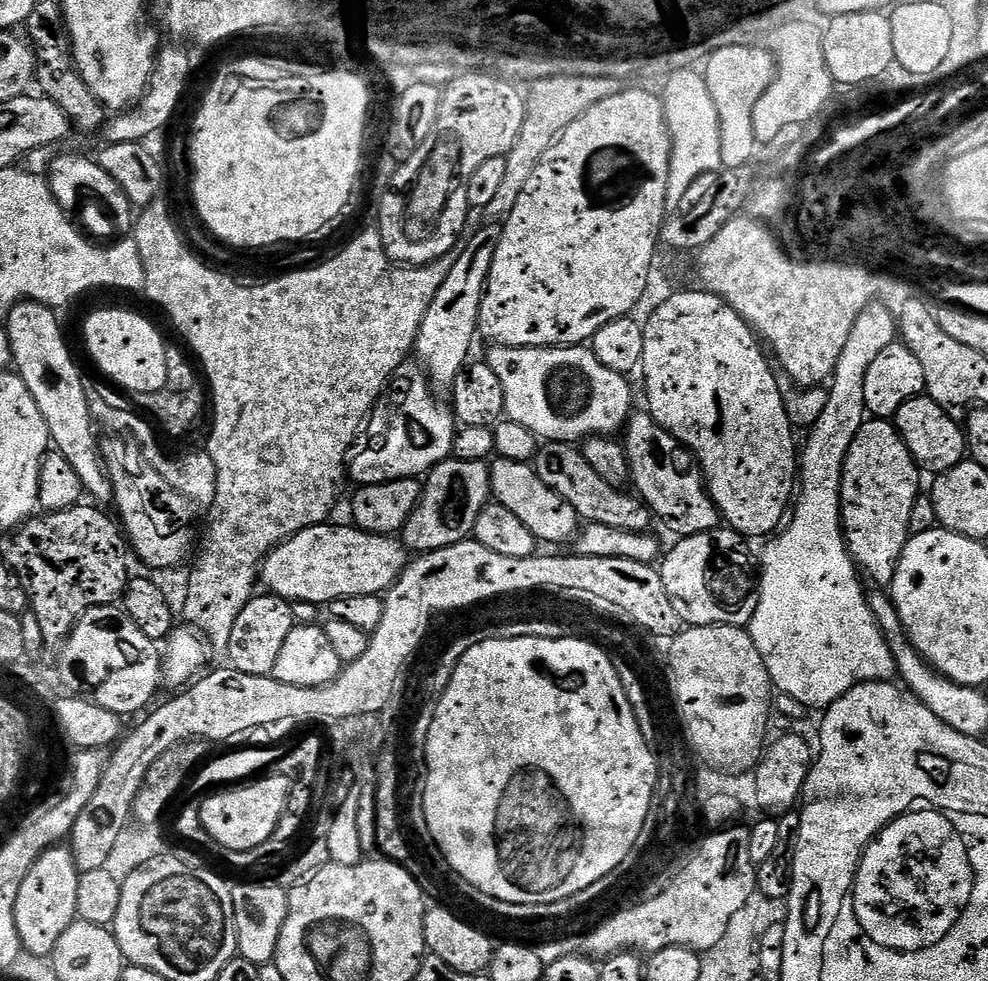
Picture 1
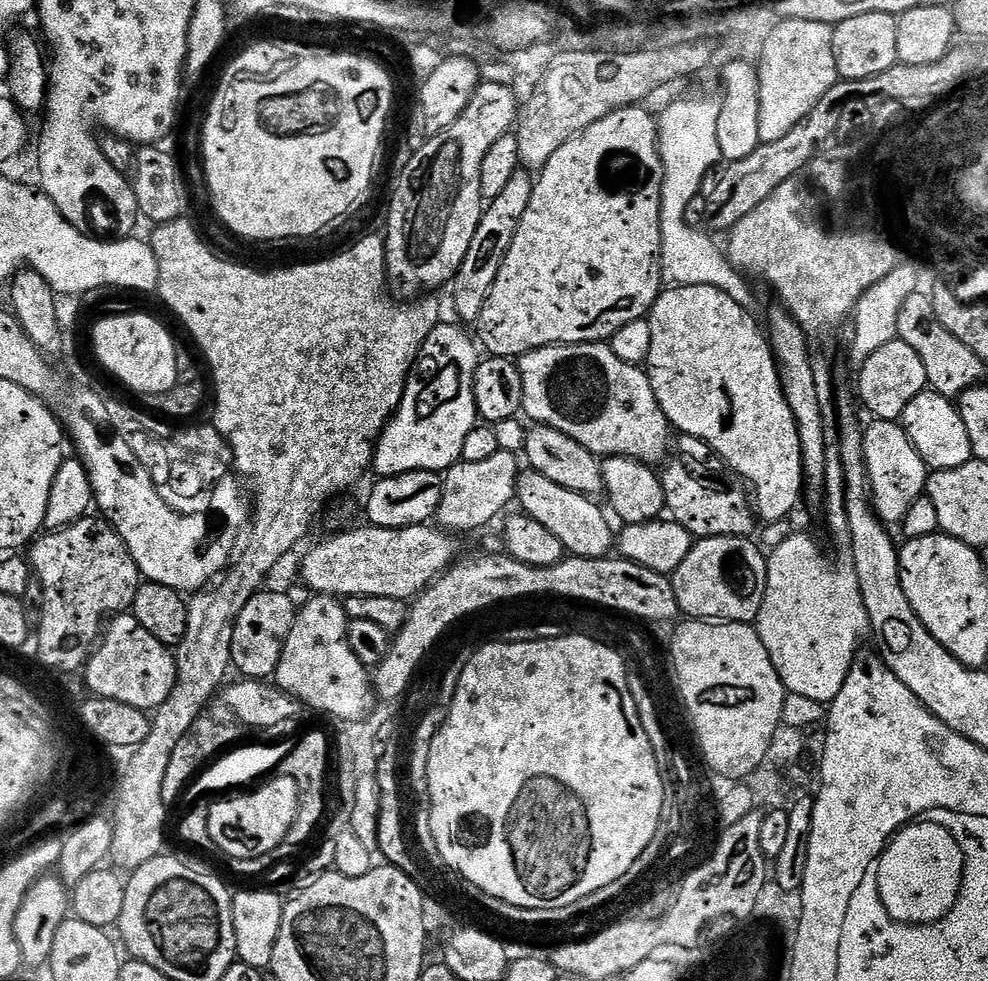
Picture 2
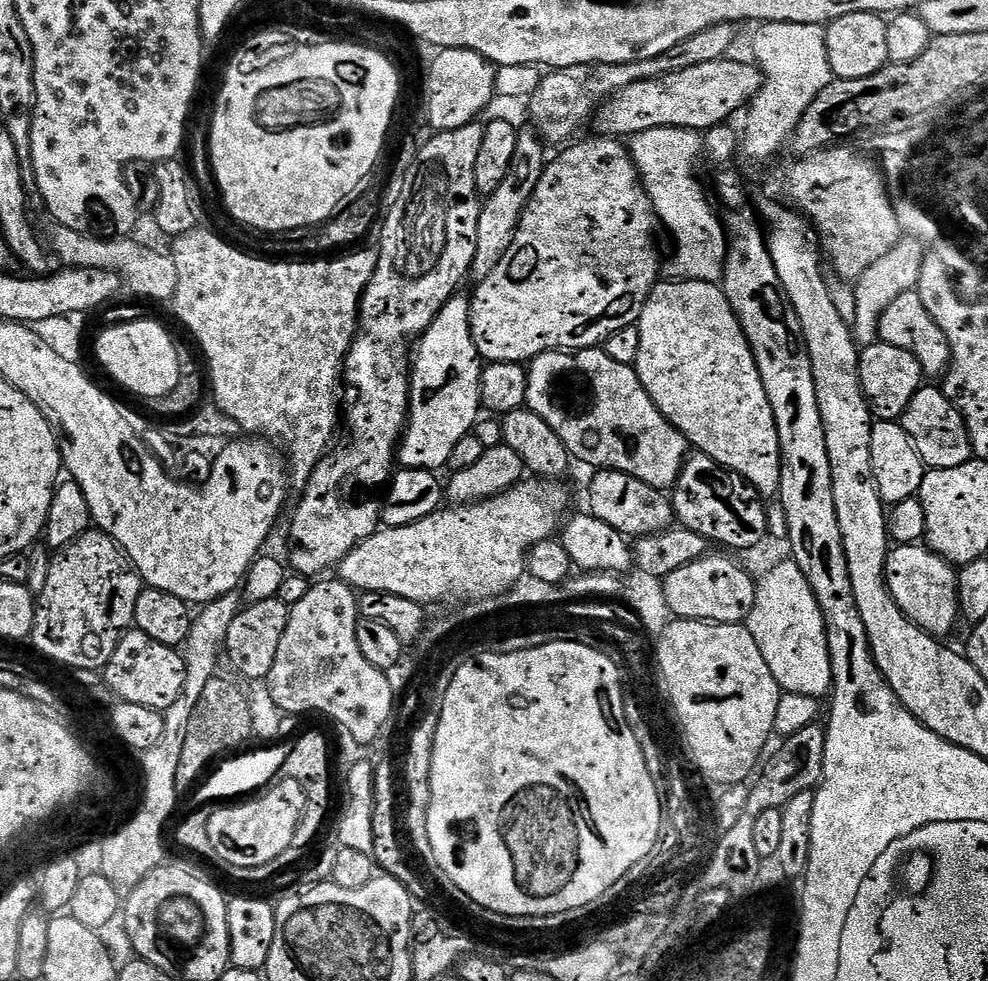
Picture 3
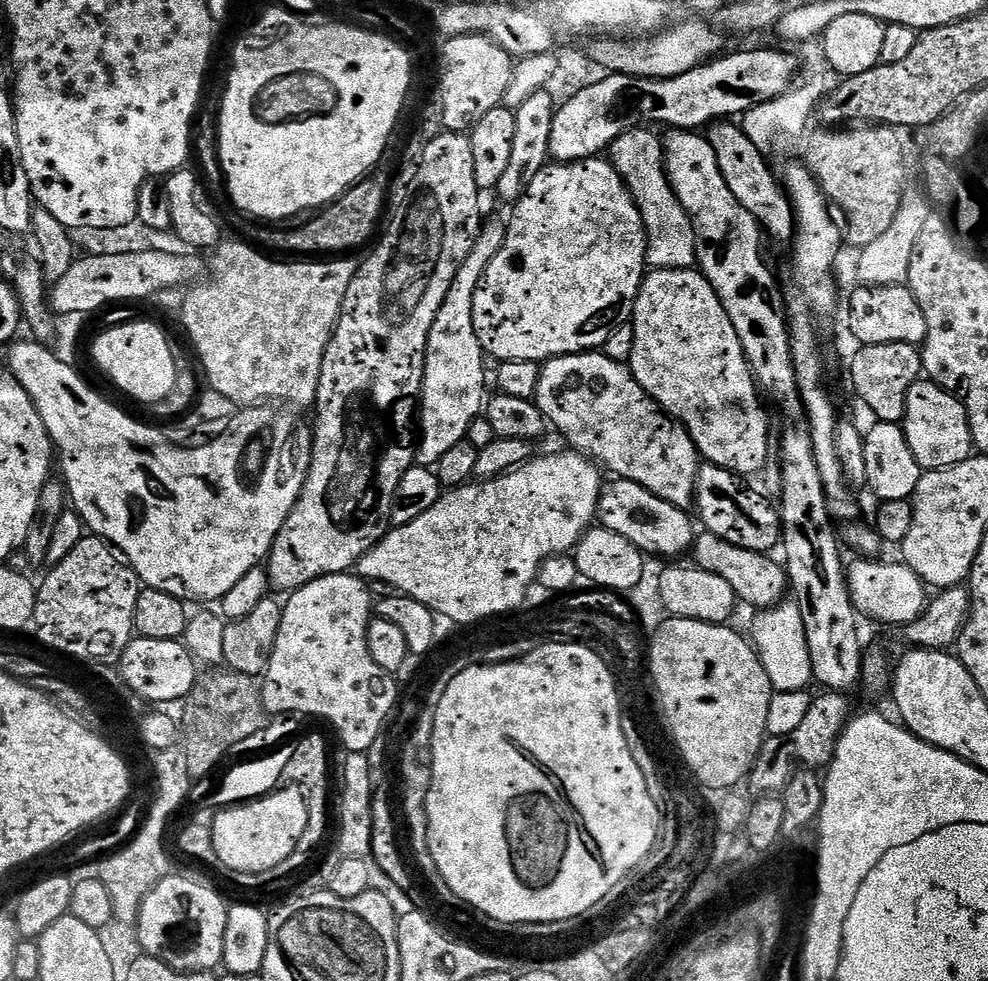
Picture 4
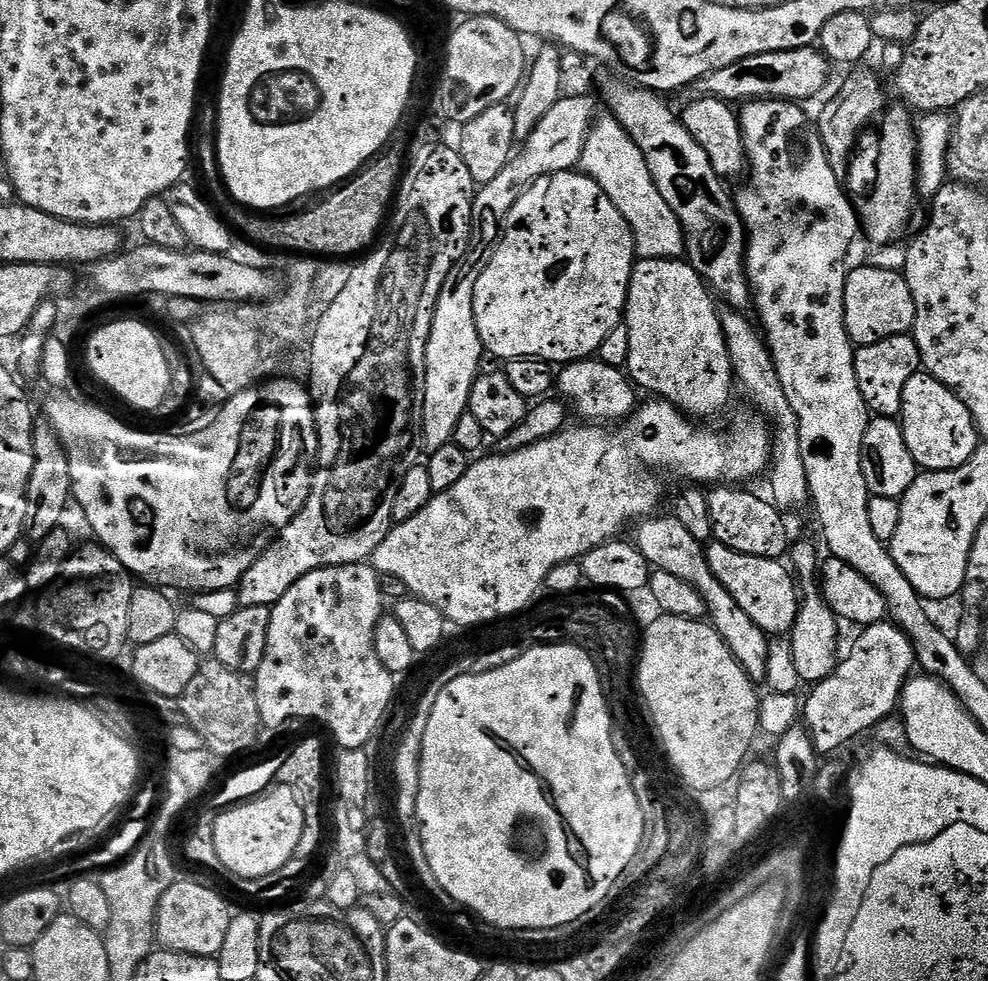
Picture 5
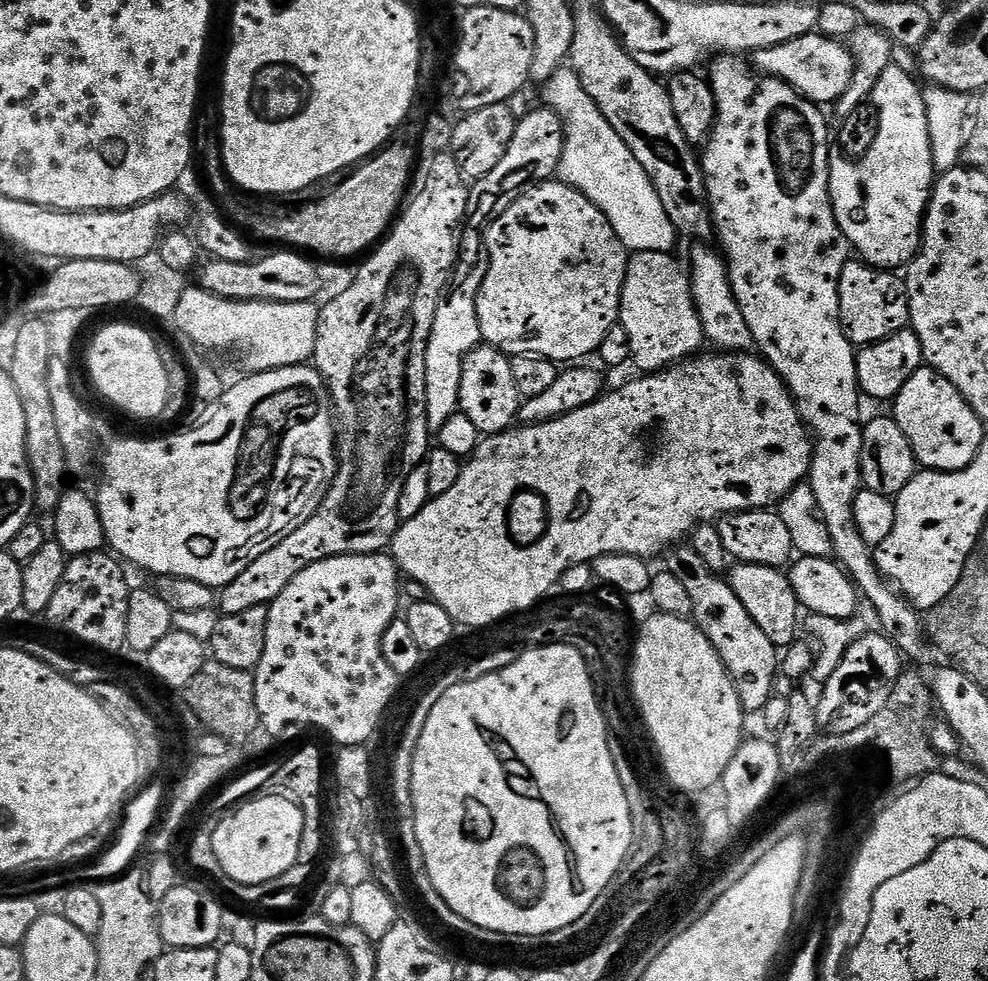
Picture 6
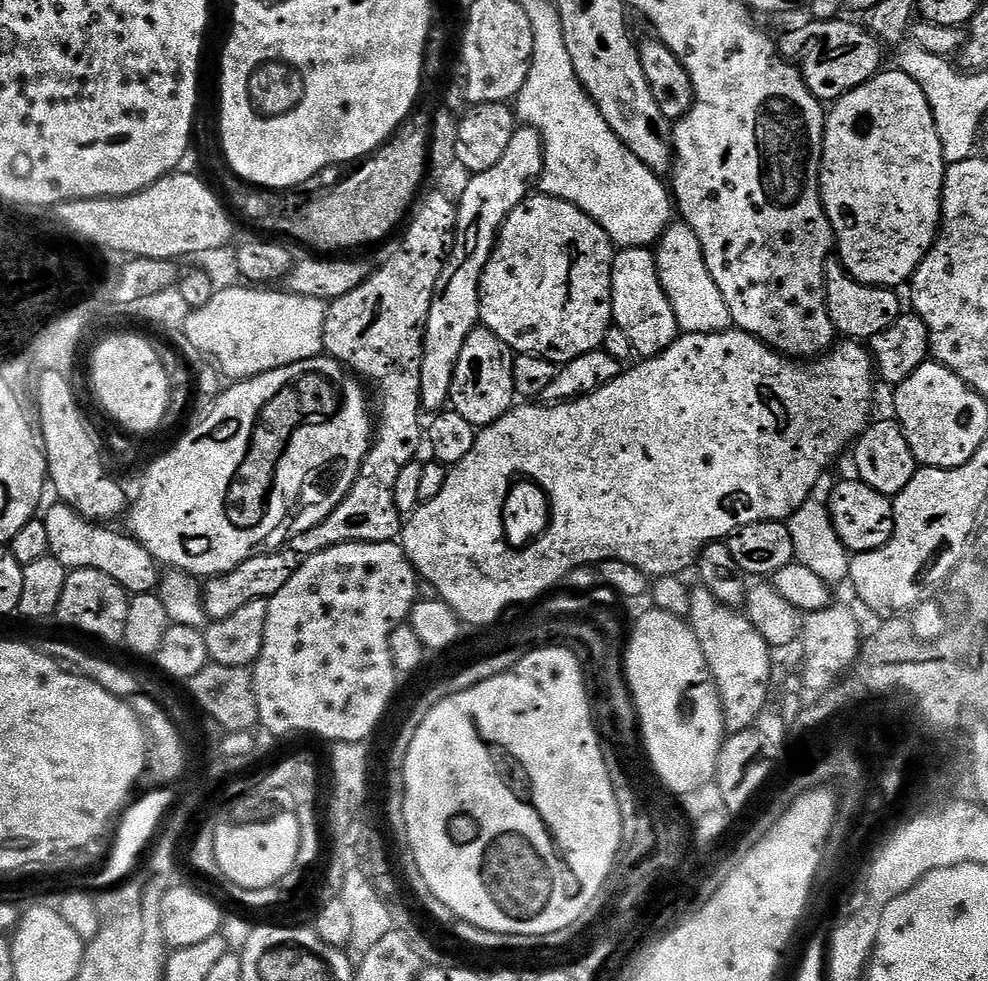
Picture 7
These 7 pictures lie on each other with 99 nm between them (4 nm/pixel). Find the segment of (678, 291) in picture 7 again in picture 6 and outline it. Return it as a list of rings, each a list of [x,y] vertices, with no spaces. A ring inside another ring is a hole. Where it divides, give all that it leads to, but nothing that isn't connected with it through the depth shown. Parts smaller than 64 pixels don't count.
[[[696,246],[692,252],[692,268],[690,264],[692,293],[696,299],[696,309],[702,318],[704,335],[711,343],[712,340],[716,343],[717,349],[748,352],[753,347],[750,326],[746,326],[746,317],[742,315],[742,306],[738,306],[738,298],[734,298],[734,290],[728,277],[728,265],[717,253],[716,256],[708,246]]]

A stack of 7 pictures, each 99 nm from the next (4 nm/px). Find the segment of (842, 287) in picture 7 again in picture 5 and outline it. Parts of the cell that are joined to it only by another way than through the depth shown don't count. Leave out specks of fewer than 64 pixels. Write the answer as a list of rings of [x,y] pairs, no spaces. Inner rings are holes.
[[[865,263],[865,268],[856,268],[844,277],[844,317],[846,318],[846,330],[852,339],[853,345],[873,344],[882,342],[891,336],[902,336],[911,333],[916,317],[914,306],[914,294],[910,294],[910,286],[906,282],[903,271],[882,270],[875,264]]]

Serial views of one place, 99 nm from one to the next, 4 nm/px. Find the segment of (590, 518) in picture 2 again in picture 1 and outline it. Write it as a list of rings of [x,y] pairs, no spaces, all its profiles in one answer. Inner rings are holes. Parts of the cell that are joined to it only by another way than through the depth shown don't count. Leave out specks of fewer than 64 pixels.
[[[497,459],[491,465],[492,491],[495,503],[506,506],[510,514],[518,514],[526,528],[533,532],[537,541],[548,544],[564,544],[575,541],[582,528],[580,515],[561,498],[557,492],[550,490],[546,482],[536,472],[531,463],[519,464],[513,460]]]

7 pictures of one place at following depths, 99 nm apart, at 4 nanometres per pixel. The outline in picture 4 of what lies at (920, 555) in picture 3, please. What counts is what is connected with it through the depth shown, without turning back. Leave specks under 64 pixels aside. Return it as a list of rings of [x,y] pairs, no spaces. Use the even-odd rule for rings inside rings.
[[[856,558],[846,568],[848,597],[861,617],[869,616],[880,624],[913,624],[924,612],[929,603],[929,589],[921,576],[914,574],[910,566],[903,562],[897,564],[875,564],[872,558]]]

